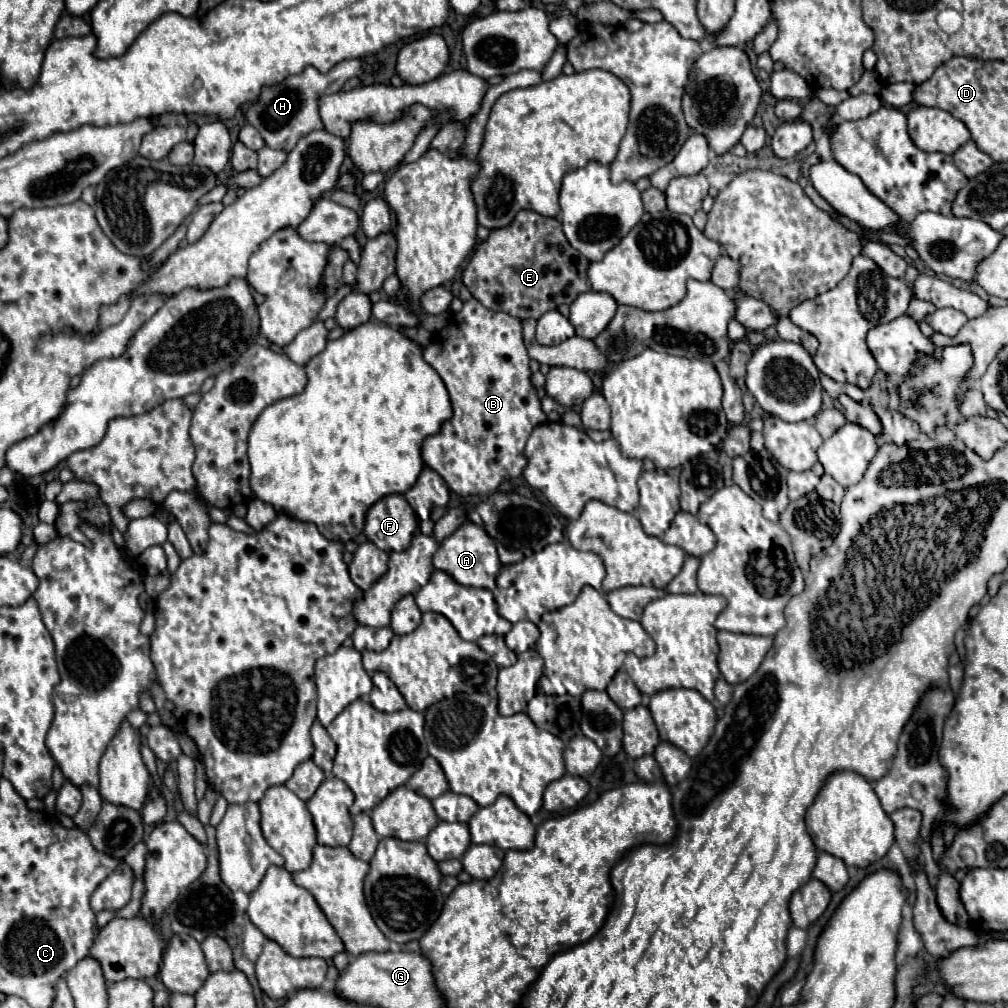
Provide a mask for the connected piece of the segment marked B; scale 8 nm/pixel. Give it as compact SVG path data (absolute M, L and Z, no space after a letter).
M471 298L463 304L461 312L457 312L453 320L433 336L431 344L423 350L423 360L433 366L445 382L453 406L453 416L441 424L441 430L425 438L421 450L423 462L463 498L485 496L495 492L503 480L517 478L523 464L527 464L523 448L531 430L547 420L531 384L529 356L521 338L521 320L507 316L505 312L493 312L479 304L479 300Z

